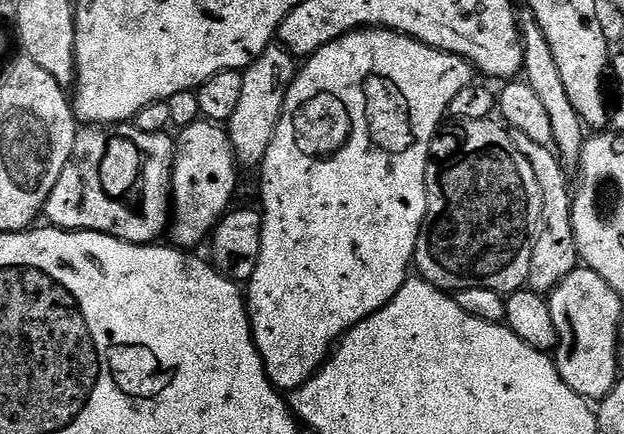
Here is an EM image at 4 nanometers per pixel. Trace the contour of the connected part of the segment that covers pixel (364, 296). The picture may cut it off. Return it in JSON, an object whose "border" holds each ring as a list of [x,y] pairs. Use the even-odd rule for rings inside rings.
{"border":[[[359,28],[356,32],[347,32],[342,38],[322,46],[303,61],[294,82],[288,88],[284,113],[280,115],[276,133],[264,155],[263,244],[256,266],[250,273],[252,281],[248,288],[246,284],[246,303],[252,318],[252,333],[256,338],[260,357],[264,360],[264,369],[268,371],[268,379],[277,389],[292,390],[304,384],[328,359],[340,337],[353,325],[388,304],[404,281],[409,279],[408,267],[413,267],[420,227],[424,224],[428,209],[426,170],[430,163],[428,155],[432,152],[432,139],[436,136],[440,119],[449,115],[448,107],[454,94],[473,83],[472,72],[474,73],[473,65],[464,57],[454,56],[441,48],[431,48],[421,40],[405,36],[402,32],[394,32],[390,28]]]}

